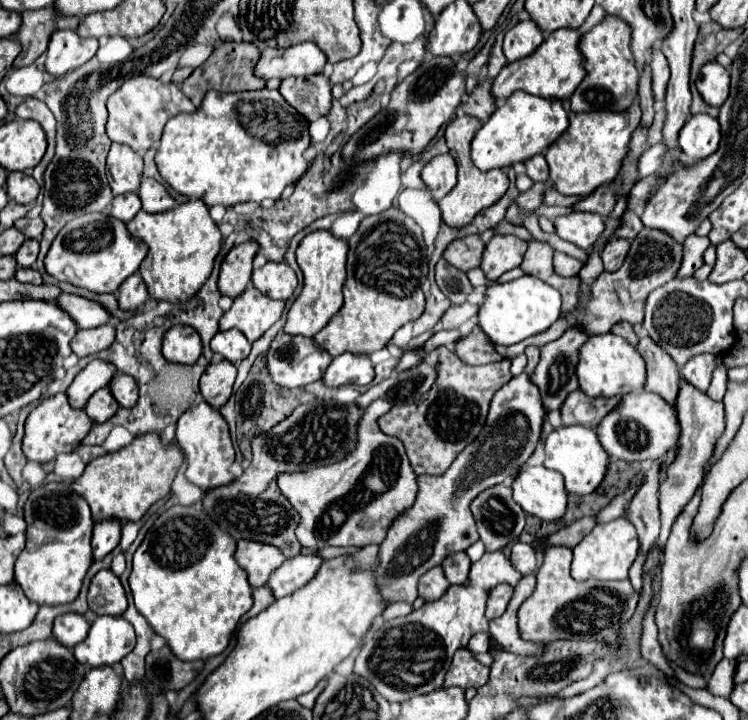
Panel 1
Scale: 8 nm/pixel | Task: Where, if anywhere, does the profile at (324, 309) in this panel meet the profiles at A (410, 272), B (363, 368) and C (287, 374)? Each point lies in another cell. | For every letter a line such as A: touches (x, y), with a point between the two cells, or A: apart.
A: touches (341, 289)
B: apart
C: touches (297, 335)

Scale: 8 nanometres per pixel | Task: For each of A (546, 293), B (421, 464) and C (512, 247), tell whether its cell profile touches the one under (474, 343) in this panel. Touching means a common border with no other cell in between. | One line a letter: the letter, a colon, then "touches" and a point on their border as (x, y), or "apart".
A: touches (484, 335)
B: touches (475, 365)
C: apart

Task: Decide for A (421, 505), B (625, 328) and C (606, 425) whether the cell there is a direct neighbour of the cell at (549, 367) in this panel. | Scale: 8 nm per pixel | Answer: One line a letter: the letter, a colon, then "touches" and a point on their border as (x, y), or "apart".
A: touches (539, 393)
B: apart
C: apart

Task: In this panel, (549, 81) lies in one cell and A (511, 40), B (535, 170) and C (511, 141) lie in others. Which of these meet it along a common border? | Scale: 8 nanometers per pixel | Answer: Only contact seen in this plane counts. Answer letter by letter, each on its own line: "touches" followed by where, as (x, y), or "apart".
A: touches (530, 54)
B: apart
C: touches (532, 95)

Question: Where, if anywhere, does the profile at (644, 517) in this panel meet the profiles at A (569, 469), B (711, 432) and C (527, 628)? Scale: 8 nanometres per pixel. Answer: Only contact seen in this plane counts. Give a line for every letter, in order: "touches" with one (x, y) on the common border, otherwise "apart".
A: apart
B: touches (659, 513)
C: touches (633, 587)

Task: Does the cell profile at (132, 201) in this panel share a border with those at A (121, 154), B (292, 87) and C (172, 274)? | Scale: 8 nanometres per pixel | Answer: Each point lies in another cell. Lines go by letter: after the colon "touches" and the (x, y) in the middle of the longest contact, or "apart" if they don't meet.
A: touches (125, 193)
B: apart
C: touches (133, 217)

